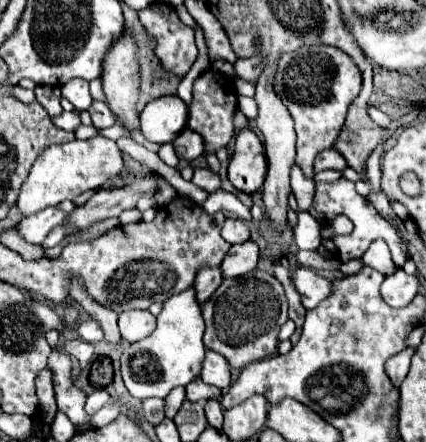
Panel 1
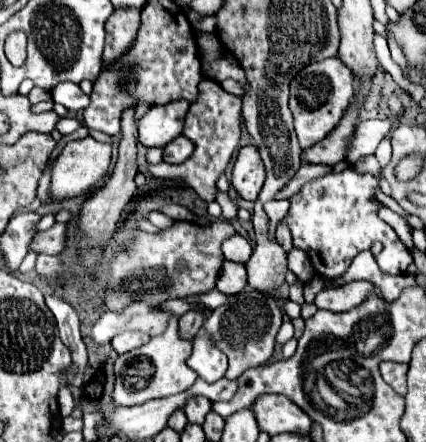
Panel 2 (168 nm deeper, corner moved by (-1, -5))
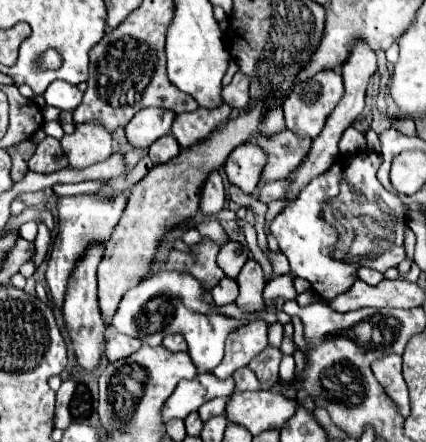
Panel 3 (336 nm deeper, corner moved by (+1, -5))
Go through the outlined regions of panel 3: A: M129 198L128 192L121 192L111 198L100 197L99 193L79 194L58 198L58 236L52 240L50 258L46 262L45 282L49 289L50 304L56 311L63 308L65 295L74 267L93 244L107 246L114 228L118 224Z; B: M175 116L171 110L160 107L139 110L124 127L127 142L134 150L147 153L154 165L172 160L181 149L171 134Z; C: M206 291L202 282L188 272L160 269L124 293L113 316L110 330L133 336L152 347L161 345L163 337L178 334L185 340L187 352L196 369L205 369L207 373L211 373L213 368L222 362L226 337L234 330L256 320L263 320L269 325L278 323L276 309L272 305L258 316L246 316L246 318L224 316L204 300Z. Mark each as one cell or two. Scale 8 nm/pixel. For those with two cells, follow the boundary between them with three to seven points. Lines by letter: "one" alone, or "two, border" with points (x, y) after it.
A: one
B: two, border (170, 133), (161, 135), (145, 152)
C: one

